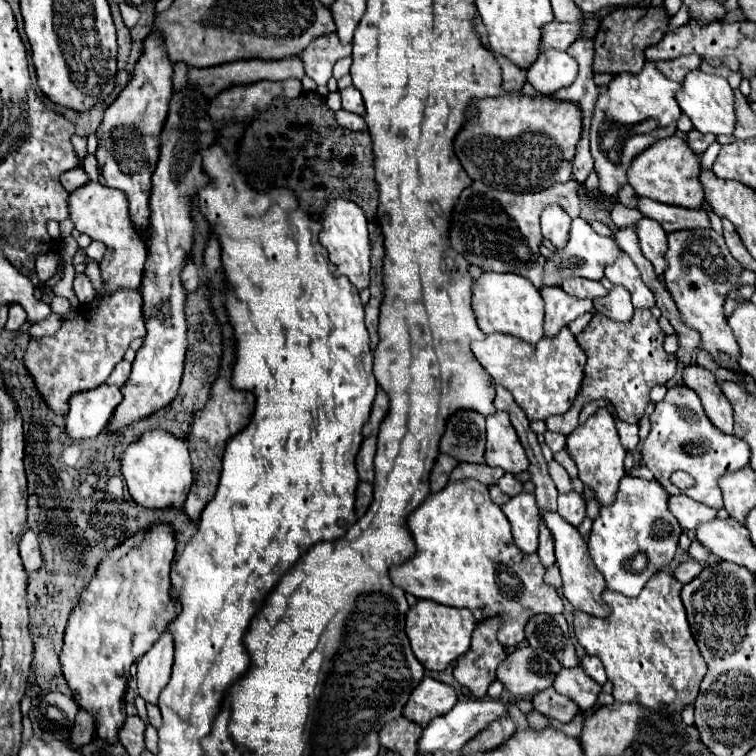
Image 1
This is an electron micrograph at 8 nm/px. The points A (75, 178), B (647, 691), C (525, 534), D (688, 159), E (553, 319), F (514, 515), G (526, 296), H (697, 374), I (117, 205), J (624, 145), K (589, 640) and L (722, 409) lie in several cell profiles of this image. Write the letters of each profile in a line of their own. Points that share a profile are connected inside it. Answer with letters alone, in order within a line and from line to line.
A
B K
C F
D
E
G
H L
I
J

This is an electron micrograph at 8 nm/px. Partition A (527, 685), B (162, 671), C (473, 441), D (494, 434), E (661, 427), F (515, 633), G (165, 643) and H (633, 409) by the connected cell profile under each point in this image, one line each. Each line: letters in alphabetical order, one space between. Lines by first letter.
A
B G
C
D
E
F
H

